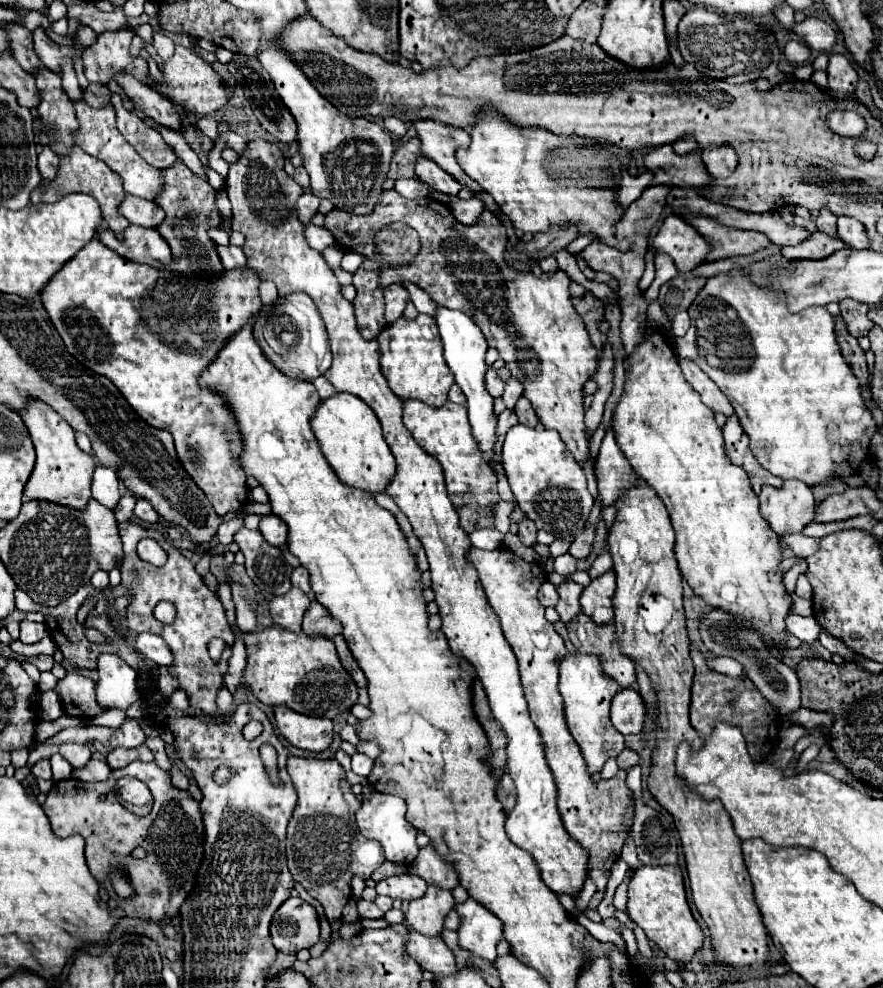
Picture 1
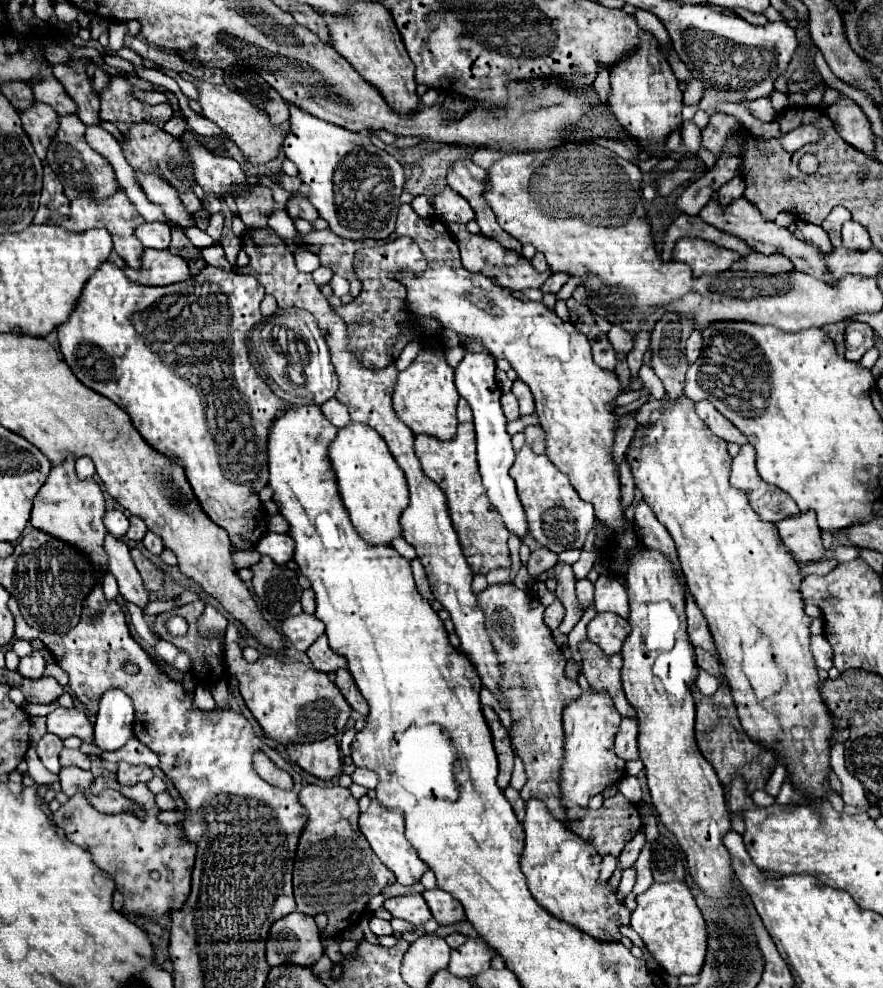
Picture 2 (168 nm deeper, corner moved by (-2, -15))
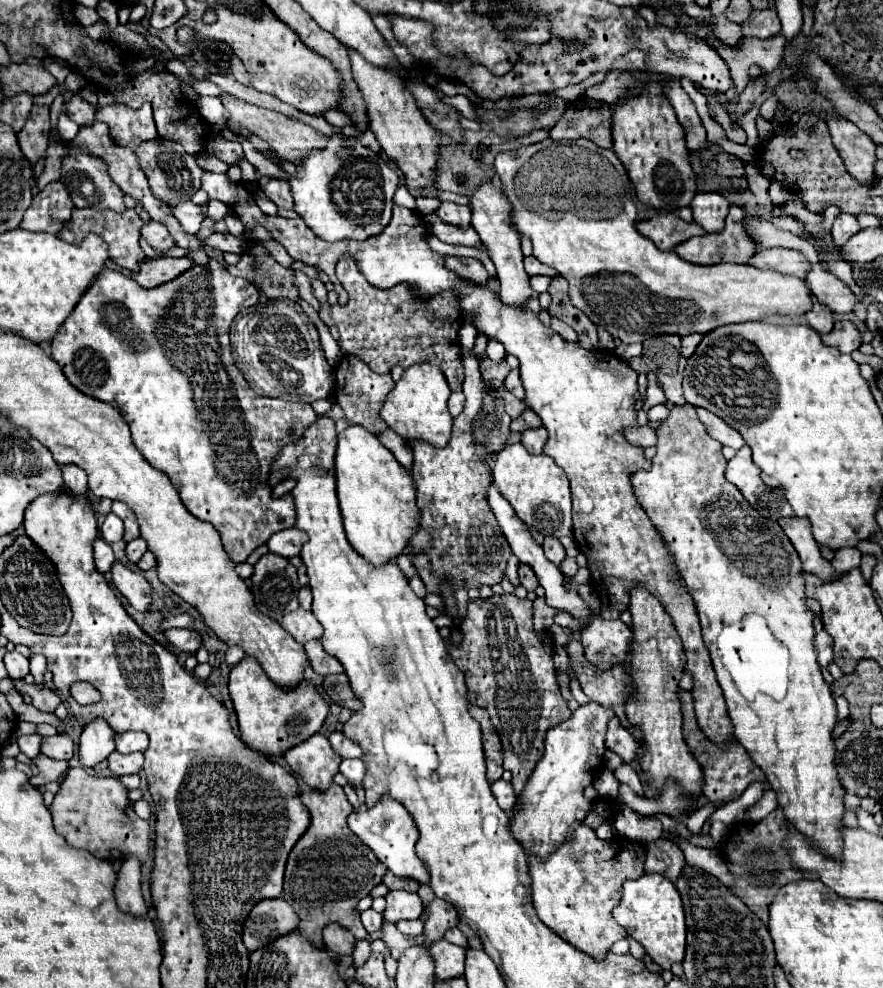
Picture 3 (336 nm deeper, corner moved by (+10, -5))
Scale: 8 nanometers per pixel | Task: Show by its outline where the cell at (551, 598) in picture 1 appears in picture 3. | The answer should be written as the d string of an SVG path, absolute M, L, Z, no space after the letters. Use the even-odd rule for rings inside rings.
M546 598L534 600L534 628L536 630L550 628L554 624L554 616L556 616L556 610L552 610L552 606L548 606Z

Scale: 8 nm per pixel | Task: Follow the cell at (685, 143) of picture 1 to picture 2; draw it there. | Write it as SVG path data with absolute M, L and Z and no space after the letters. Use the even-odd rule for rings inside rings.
M686 120L682 124L682 144L690 152L698 152L698 148L700 148L700 128L692 120Z

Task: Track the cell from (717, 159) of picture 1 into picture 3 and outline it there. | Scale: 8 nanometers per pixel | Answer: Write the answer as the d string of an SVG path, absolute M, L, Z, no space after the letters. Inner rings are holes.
M698 192L692 200L694 220L704 226L706 232L720 232L724 228L724 220L728 214L728 198L720 192Z

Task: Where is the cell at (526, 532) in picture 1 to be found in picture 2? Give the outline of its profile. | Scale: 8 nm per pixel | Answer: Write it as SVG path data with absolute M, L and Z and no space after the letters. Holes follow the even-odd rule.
M540 548L540 550L534 550L530 554L530 560L528 560L528 574L538 580L538 576L550 568L554 568L554 564L558 562L558 556L554 552L548 552L548 548Z

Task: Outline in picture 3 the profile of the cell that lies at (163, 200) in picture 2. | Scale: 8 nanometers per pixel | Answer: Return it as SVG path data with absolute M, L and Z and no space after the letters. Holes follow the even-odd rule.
M182 202L180 206L170 206L172 214L176 216L176 220L182 224L182 228L190 234L196 234L200 230L200 222L204 220L204 210L200 210L200 206L192 204L192 202Z

